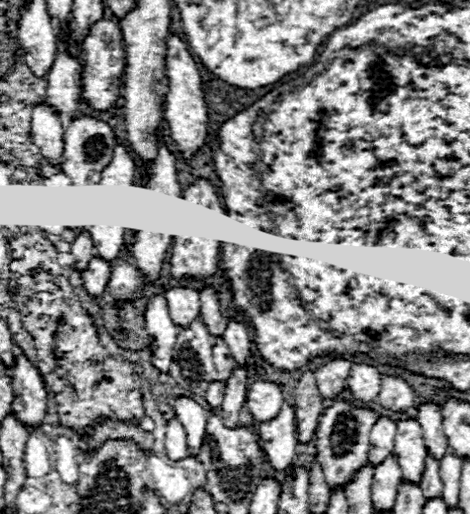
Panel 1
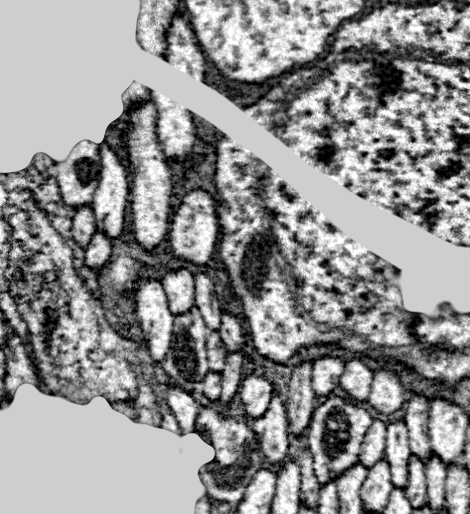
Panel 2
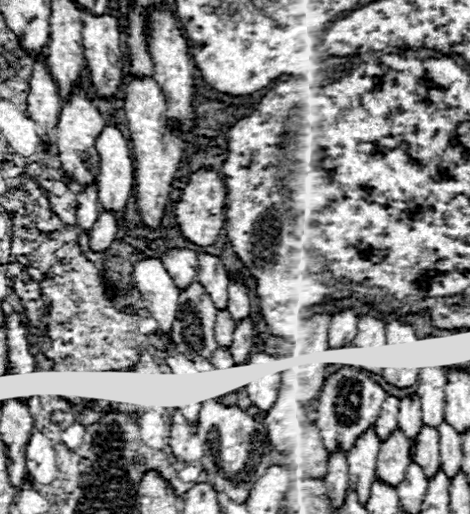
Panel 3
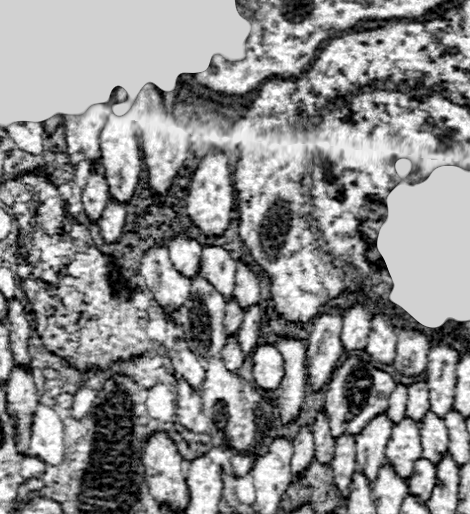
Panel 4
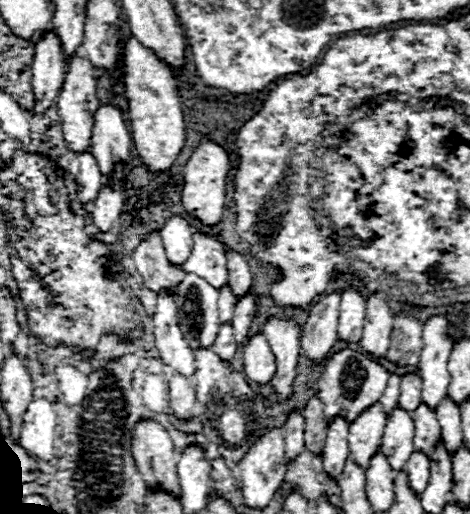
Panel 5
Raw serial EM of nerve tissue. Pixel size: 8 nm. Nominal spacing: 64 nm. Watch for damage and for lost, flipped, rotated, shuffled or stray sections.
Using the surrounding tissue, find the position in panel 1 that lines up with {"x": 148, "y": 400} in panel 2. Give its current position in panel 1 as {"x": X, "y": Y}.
{"x": 153, "y": 400}

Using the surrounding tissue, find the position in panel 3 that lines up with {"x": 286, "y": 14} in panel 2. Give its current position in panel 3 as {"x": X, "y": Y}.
{"x": 278, "y": 26}

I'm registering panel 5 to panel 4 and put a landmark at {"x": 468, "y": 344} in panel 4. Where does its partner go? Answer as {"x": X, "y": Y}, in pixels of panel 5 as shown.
{"x": 460, "y": 343}

